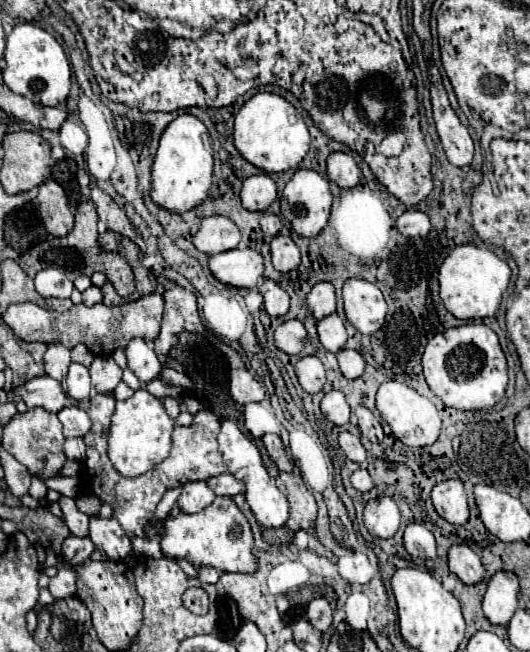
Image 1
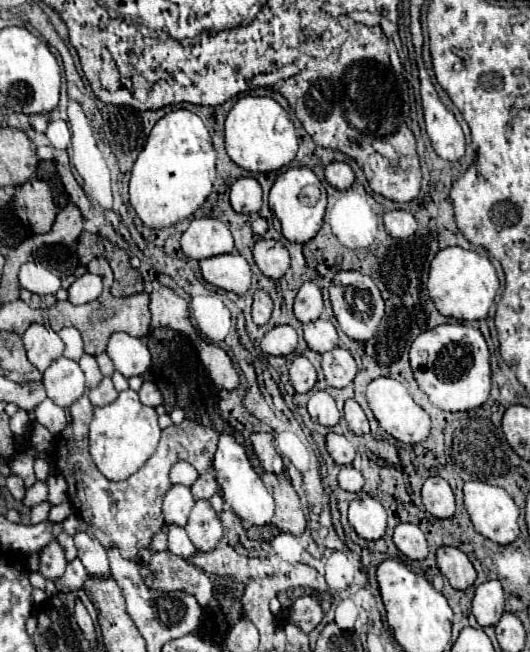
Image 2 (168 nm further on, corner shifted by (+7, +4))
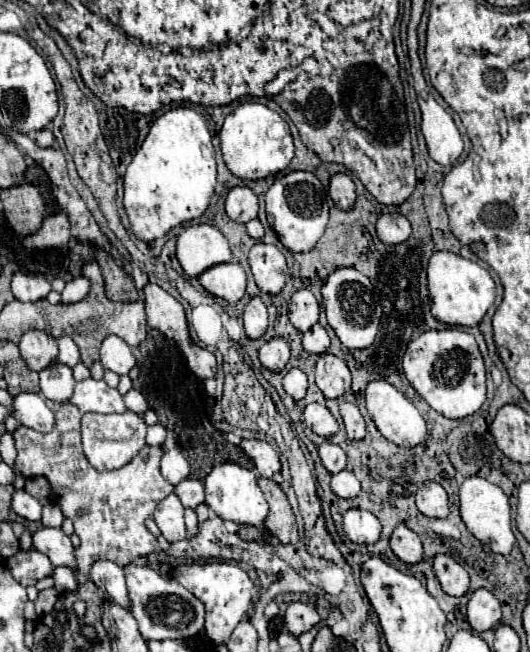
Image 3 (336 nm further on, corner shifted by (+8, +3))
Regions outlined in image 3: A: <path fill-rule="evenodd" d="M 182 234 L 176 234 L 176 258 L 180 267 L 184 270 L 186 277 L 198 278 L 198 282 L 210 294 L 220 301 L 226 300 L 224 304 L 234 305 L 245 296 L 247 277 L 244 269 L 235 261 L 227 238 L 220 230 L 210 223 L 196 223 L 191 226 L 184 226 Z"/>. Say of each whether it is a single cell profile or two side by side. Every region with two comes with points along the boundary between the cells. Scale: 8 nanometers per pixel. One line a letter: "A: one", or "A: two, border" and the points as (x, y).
A: two, border (235, 262), (223, 262), (212, 265), (197, 277)

